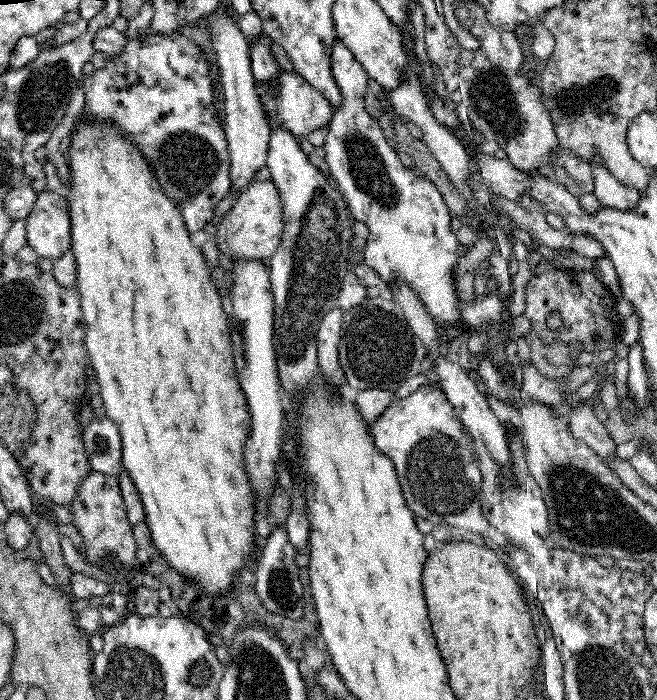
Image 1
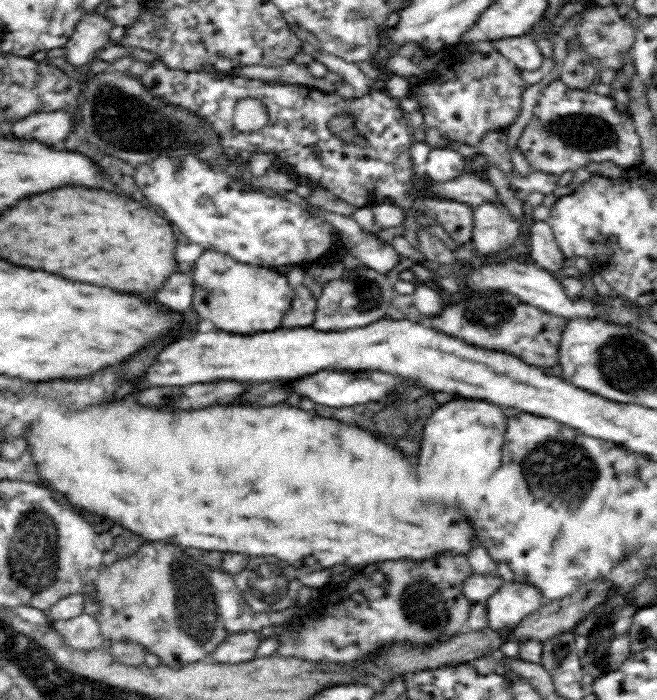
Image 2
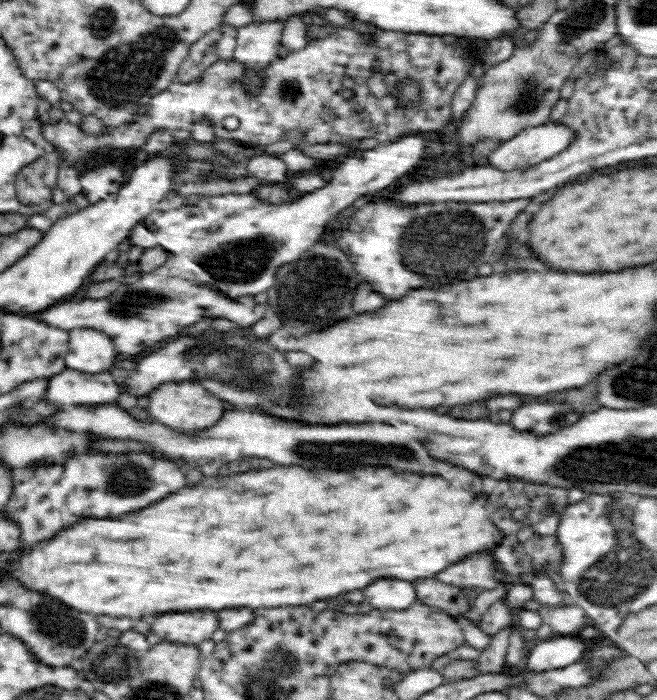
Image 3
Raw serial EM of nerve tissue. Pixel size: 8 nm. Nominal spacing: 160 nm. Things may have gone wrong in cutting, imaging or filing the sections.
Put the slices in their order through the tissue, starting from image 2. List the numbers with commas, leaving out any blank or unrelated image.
2, 1, 3

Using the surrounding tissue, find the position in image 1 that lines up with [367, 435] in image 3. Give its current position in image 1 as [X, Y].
[260, 398]

